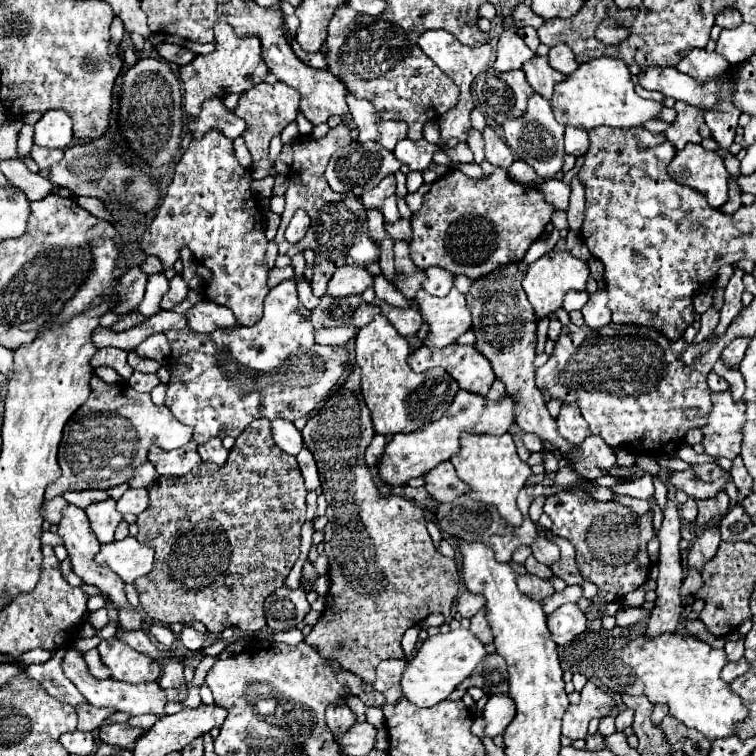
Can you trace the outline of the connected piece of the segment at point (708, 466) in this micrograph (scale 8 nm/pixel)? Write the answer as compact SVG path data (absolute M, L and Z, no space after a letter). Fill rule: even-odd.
M703 463L689 467L687 471L677 471L671 475L675 489L683 489L695 499L711 499L731 481L731 473L723 471L717 463Z

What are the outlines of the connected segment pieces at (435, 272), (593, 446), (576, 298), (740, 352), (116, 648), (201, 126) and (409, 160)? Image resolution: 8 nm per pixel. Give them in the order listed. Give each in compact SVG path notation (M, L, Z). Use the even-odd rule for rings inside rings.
M429 267L427 271L427 283L423 285L423 289L427 289L427 293L443 297L449 293L449 289L453 287L453 279L455 275L451 275L451 271L445 271L441 267Z
M587 433L587 439L579 445L579 463L575 463L575 471L581 473L585 479L599 479L605 473L611 473L615 463L613 449L599 439L599 435Z
M569 291L565 295L565 301L563 301L563 309L569 313L573 309L581 309L589 299L589 293L587 291Z
M733 339L733 341L723 349L721 361L723 361L727 367L737 369L739 363L741 363L741 359L743 359L743 355L745 355L747 345L749 345L747 339Z
M115 637L103 639L97 651L101 661L111 669L111 679L127 683L147 683L161 679L161 665L155 659L127 647L127 643Z
M213 97L203 103L203 109L197 119L189 123L189 131L193 131L193 137L199 137L207 133L211 127L219 127L229 139L241 137L247 129L247 123L235 115L235 111L227 109L223 103L223 97Z
M403 139L403 141L397 143L397 147L395 147L393 153L395 153L395 157L397 157L401 163L405 163L411 171L425 171L425 169L431 165L433 155L435 155L437 151L441 151L441 147L439 147L439 145L433 145L433 143L425 141L425 139L421 139L421 141Z

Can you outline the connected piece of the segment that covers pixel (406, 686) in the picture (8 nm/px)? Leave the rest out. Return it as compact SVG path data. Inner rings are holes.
M459 627L449 633L427 637L417 649L413 661L407 663L407 669L401 679L401 689L407 695L407 699L411 699L411 703L419 707L433 707L439 701L447 699L457 689L459 683L471 677L485 657L487 657L485 647L479 643L479 639L475 639L475 635L469 629Z

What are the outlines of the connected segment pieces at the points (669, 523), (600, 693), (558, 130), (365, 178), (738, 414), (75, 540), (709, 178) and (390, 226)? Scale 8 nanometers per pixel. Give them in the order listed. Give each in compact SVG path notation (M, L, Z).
M667 501L667 507L665 507L665 519L663 519L663 525L661 525L661 531L659 531L659 541L661 541L661 555L659 555L659 577L657 577L657 601L655 601L655 607L651 611L651 619L649 619L649 625L647 625L647 631L645 635L649 639L655 639L663 633L675 633L677 629L677 623L679 623L679 617L681 617L681 597L679 597L679 587L681 587L681 581L683 581L683 569L681 569L681 553L679 553L679 541L681 541L681 535L679 535L679 511L677 511L677 505L673 501Z
M589 681L581 689L581 701L577 705L569 705L563 715L563 735L569 739L585 739L589 721L605 717L613 705L615 699Z
M537 93L529 99L529 109L523 117L503 123L505 141L507 141L509 149L513 151L513 155L517 159L525 161L527 165L531 165L541 179L553 179L563 167L563 155L565 155L565 151L563 151L563 129L565 127L555 121L549 101L545 101Z
M353 141L351 145L347 145L345 149L339 149L325 171L325 179L329 183L329 187L337 193L353 193L353 195L361 195L365 191L371 191L373 187L377 187L377 183L383 179L383 175L391 175L399 171L399 163L393 163L393 155L381 147L379 143L357 143Z
M731 393L713 395L713 411L707 417L707 427L703 431L703 447L707 455L735 459L741 447L741 427L743 427L743 401L735 403Z
M67 505L67 511L63 511L63 519L61 519L61 523L59 523L59 531L57 531L57 533L61 535L63 545L65 545L67 553L69 553L69 557L71 557L71 567L73 567L73 571L75 571L85 583L91 583L91 585L95 585L99 591L103 591L103 593L109 597L109 601L111 601L117 609L137 611L133 605L129 605L129 601L127 601L127 597L125 597L125 591L123 591L125 583L121 581L121 577L119 577L117 573L113 573L111 569L107 569L107 567L95 563L95 559L93 559L93 557L95 557L95 551L97 551L95 545L101 545L101 543L95 539L95 533L91 531L89 519L87 519L87 515L85 515L83 509L79 509L79 507L75 507L75 505Z
M689 143L677 151L673 161L667 165L667 173L681 185L687 185L703 193L711 207L719 209L727 197L729 173L723 165L723 157L715 151L707 151L701 145Z
M403 221L385 223L385 229L387 229L387 233L389 233L395 241L399 241L399 239L411 239L411 233L407 231L407 225L405 225L405 229L403 229Z

